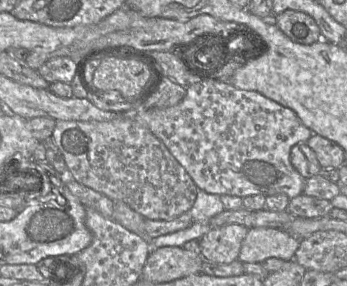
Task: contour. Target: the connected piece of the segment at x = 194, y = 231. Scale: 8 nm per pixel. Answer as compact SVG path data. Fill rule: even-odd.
M199 189L196 200L188 211L193 218L193 224L186 229L154 238L151 241L152 249L165 246L183 247L190 240L199 240L211 229L210 219L224 210L219 195Z

